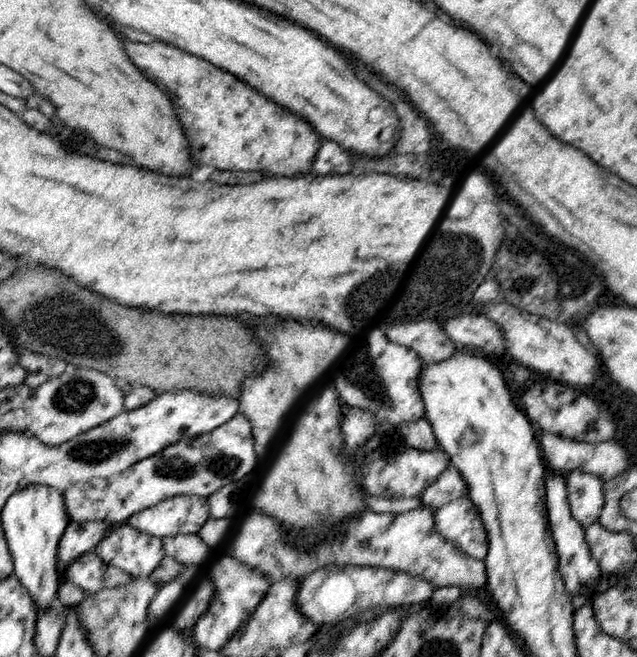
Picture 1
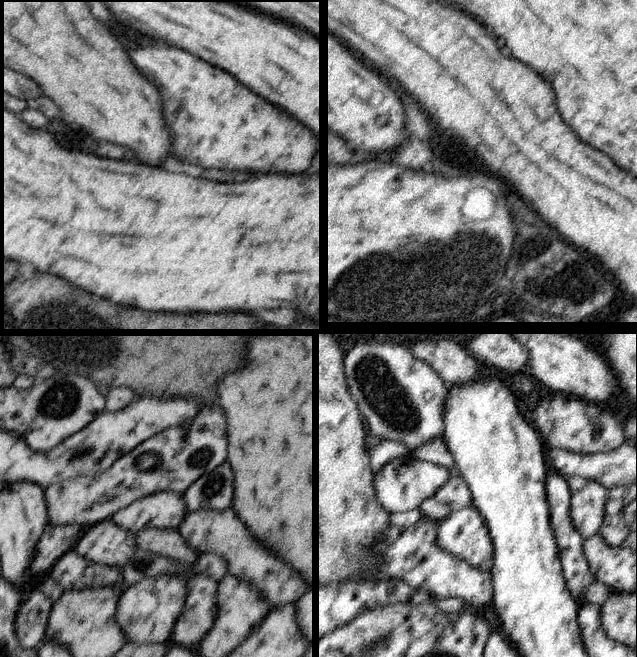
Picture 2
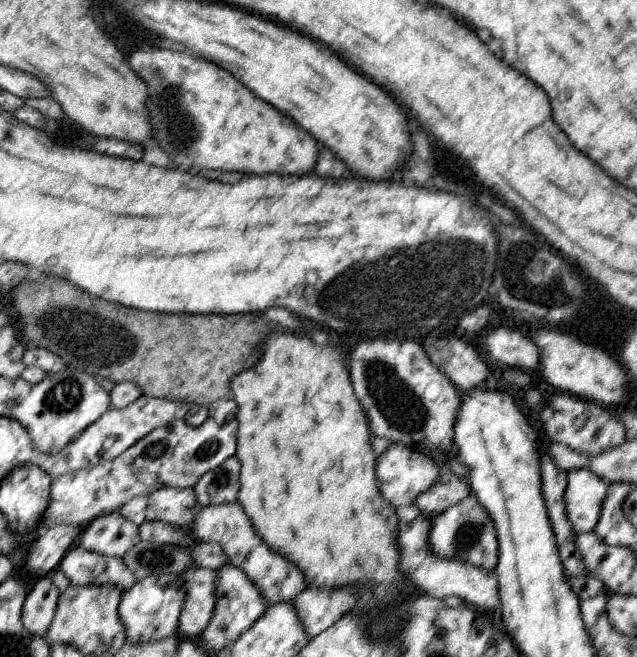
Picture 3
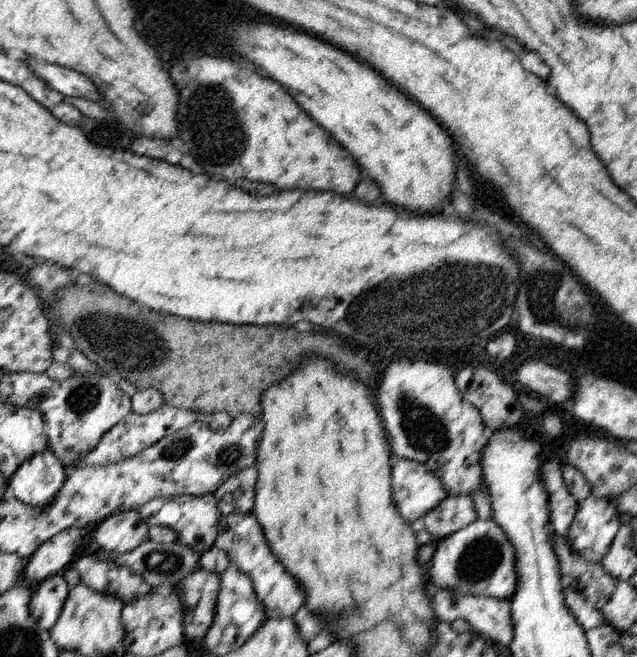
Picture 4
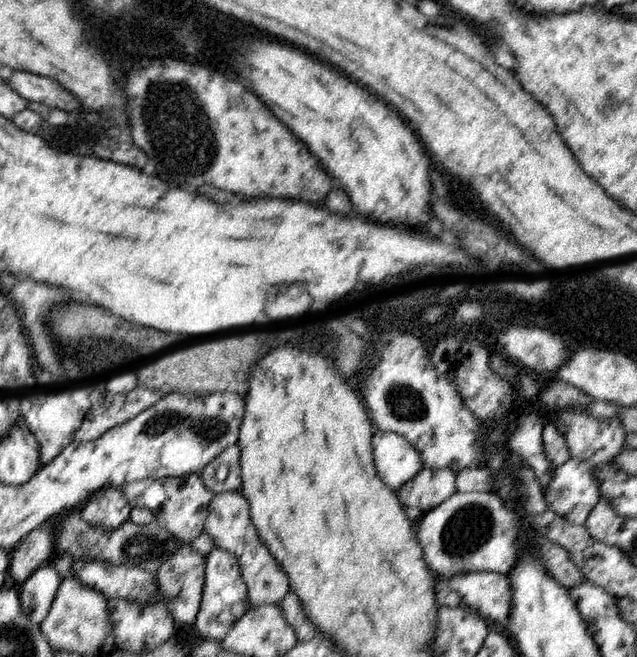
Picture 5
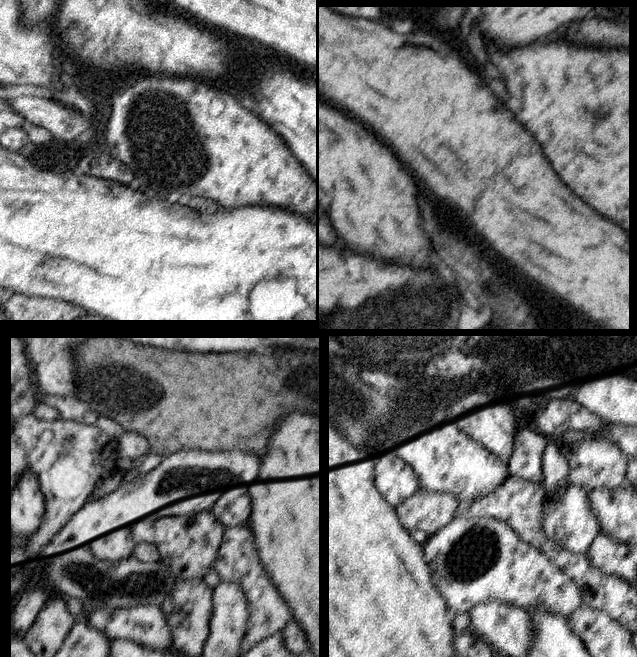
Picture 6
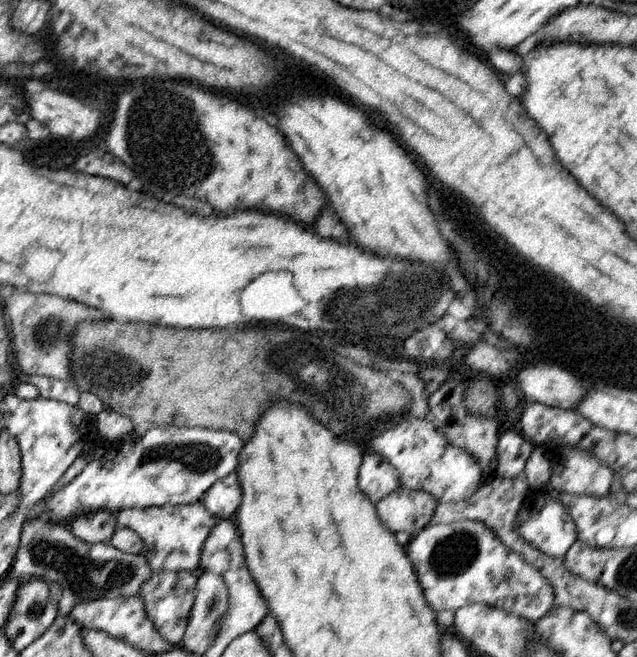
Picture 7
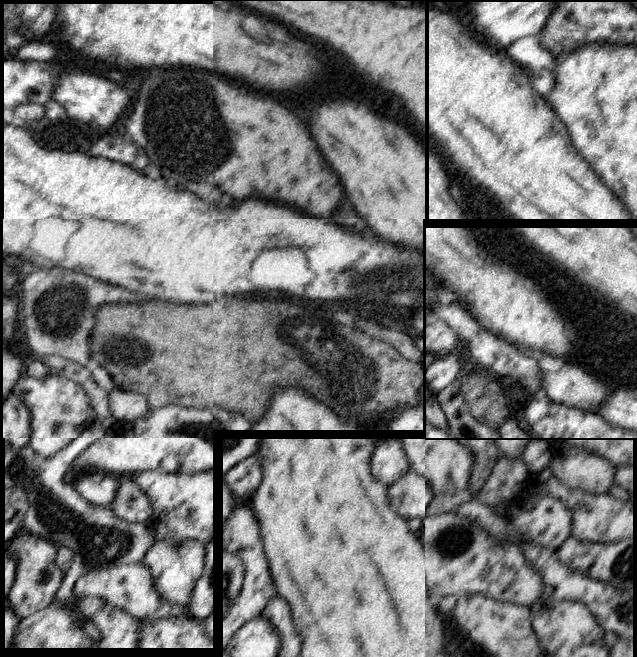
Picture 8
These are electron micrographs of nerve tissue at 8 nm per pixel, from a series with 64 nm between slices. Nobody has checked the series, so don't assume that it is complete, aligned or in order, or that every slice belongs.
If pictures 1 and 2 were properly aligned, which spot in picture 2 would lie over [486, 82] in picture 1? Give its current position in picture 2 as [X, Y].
[480, 65]

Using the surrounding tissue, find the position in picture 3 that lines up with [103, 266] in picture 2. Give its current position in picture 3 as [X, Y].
[100, 264]

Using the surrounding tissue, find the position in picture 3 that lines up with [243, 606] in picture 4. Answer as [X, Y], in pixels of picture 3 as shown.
[235, 597]

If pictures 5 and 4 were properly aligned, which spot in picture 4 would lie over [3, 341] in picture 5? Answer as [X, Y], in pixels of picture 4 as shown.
[26, 320]

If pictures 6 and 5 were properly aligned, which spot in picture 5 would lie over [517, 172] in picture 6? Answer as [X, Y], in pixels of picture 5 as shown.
[536, 158]

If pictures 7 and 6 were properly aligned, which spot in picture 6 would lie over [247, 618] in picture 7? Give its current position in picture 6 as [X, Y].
[268, 625]

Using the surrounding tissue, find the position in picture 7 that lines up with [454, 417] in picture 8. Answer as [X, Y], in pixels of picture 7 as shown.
[447, 423]

